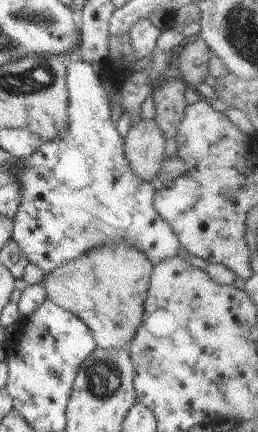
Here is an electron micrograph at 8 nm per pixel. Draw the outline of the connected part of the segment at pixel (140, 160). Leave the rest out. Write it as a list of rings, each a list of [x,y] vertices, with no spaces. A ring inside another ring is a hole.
[[[140,119],[136,125],[131,125],[124,139],[126,159],[134,175],[146,183],[152,181],[160,173],[165,157],[164,133],[155,119]]]

